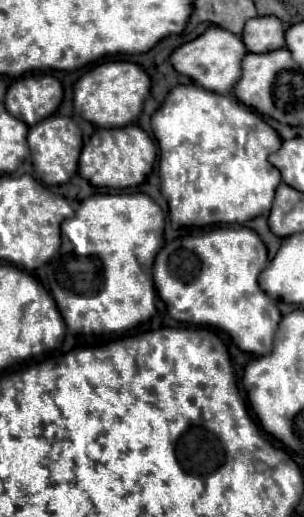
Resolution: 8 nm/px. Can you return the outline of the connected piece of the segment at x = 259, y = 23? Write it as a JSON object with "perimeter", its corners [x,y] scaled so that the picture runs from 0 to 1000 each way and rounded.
{"perimeter":[[[849,31],[809,43],[796,81],[816,101],[895,101],[934,89],[934,50],[908,31]]]}

